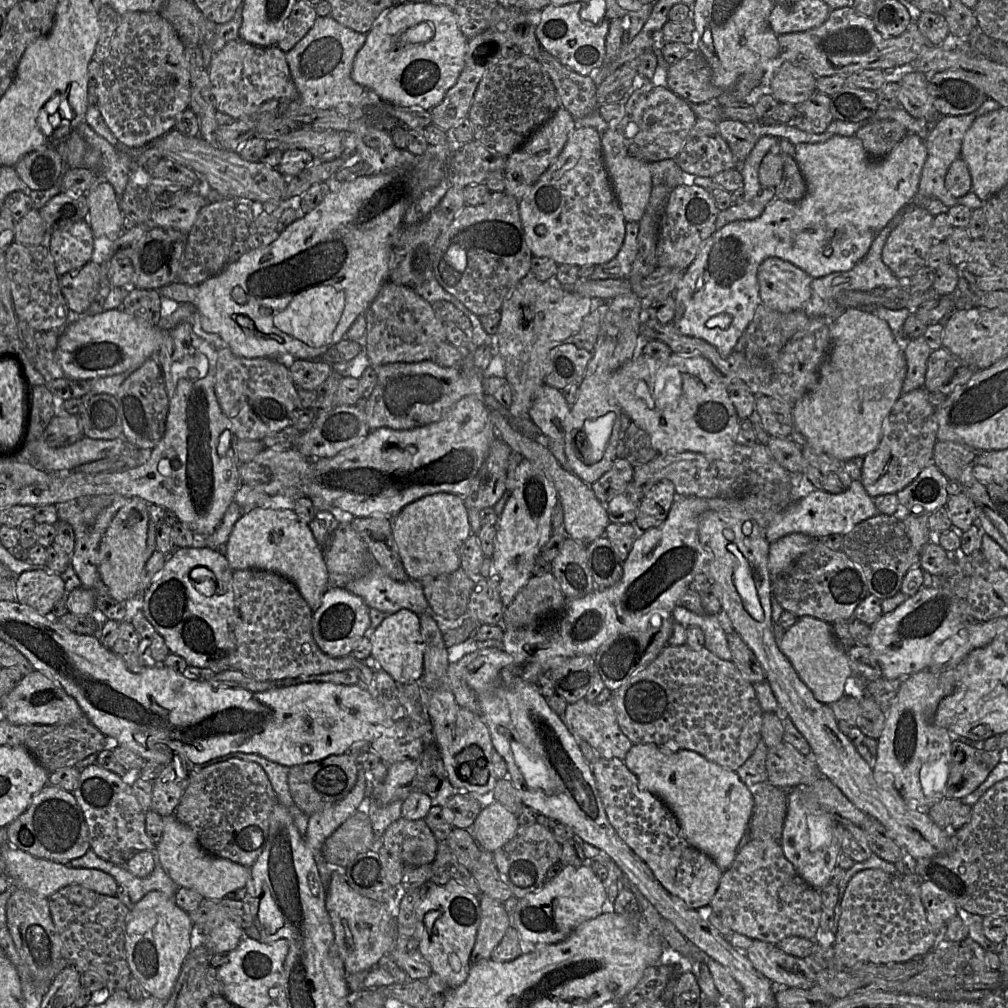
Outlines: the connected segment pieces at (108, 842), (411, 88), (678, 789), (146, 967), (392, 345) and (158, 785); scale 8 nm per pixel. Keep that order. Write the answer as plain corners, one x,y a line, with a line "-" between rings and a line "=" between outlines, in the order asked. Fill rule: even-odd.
96,763
81,770
77,787
72,792
86,819
91,849
100,858
117,865
126,866
128,860
140,851
154,851
156,845
153,844
147,835
145,828
145,812
140,806
131,788
128,778
121,778
117,774
98,766
=
427,3
395,4
385,11
368,32
352,65
352,77
370,88
380,100
411,109
428,109
440,102
465,71
465,37
455,10
=
634,744
624,764
637,777
641,789
662,799
677,818
683,837
726,871
738,850
750,839
749,822
754,799
736,771
708,760
698,752
655,744
=
160,891
147,893
130,907
126,922
125,953
135,978
148,996
167,1001
174,989
183,964
191,952
193,922
173,898
=
388,284
366,311
365,352
372,367
397,362
433,360
440,343
446,341
444,322
436,315
433,306
414,290
400,284
=
174,755
173,761
165,767
153,782
151,809
162,817
173,815
185,792
195,764
183,755

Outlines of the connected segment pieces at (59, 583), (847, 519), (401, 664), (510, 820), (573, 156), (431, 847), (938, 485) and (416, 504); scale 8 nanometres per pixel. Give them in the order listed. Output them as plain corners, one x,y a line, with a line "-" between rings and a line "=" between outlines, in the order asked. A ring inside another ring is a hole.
46,568
25,571
16,578
16,601
45,616
51,616
55,603
64,593
65,584
61,576
=
854,457
846,461
846,470
853,481
845,491
829,493
814,489
797,502
776,512
765,529
768,542
774,543
792,533
802,533
815,539
822,539
830,534
844,536
860,522
880,514
874,504
874,499
868,495
860,481
863,464
864,457
=
402,609
387,615
370,638
371,656
380,669
387,672
398,684
416,683
423,675
425,643
419,615
=
499,802
483,806
470,831
481,849
495,852
516,833
518,816
=
578,129
574,136
569,139
554,155
545,170
536,178
518,212
529,243
529,251
533,257
548,258
555,261
560,266
571,266
578,269
595,268
598,265
611,261
623,247
627,219
623,214
621,202
614,188
612,178
606,164
603,137
593,129
=
400,817
385,830
381,845
409,865
419,867
432,864
438,841
425,819
408,820
=
932,462
896,494
899,509
915,516
924,516
940,506
946,506
951,490
949,479
=
446,492
427,495
408,504
391,520
391,529
405,571
410,579
420,584
461,568
460,552
463,543
472,534
468,508
465,506
462,497

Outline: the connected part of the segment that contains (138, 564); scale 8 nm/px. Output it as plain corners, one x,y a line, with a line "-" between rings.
138,496
131,497
112,519
99,545
99,573
110,595
117,601
127,601
138,595
140,581
148,561
146,541
149,503

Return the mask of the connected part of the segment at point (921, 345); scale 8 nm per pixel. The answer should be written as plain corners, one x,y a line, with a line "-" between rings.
922,335
915,339
905,341
902,347
907,364
902,392
908,393
924,386
927,361
932,349

